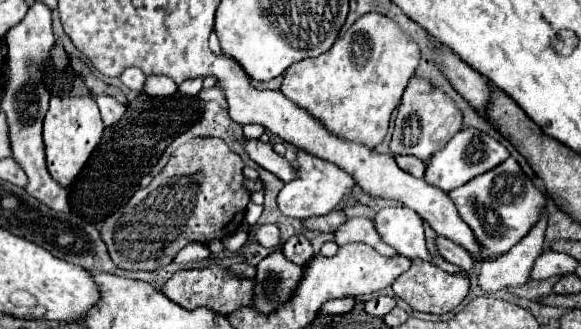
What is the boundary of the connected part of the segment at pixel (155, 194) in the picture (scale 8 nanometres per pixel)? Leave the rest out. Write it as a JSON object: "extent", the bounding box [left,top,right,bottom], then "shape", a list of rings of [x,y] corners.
{"extent":[100,137,250,271],"shape":[[[198,137],[194,141],[188,141],[186,145],[180,145],[170,157],[168,165],[158,173],[158,177],[154,177],[154,181],[146,189],[138,189],[138,193],[134,193],[134,197],[122,209],[106,217],[100,235],[114,265],[126,271],[156,271],[166,267],[188,243],[208,245],[214,239],[222,241],[234,235],[244,221],[244,211],[250,201],[250,193],[242,185],[242,167],[244,163],[240,155],[230,151],[230,147],[222,139]]]}

